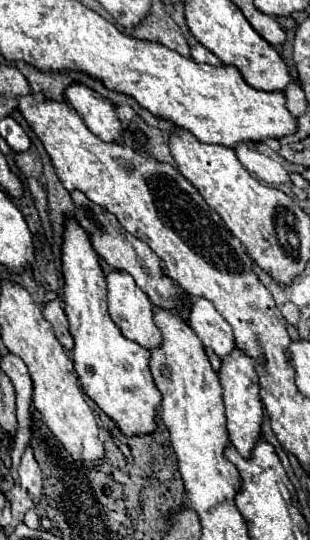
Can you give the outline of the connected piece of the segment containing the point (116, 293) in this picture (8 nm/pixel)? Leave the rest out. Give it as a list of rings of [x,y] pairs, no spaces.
[[[126,271],[108,273],[106,283],[108,283],[108,311],[110,311],[112,321],[120,327],[122,335],[146,349],[158,347],[162,341],[162,335],[152,319],[152,303],[148,299],[148,295],[134,283],[134,279],[130,275],[126,275]]]

